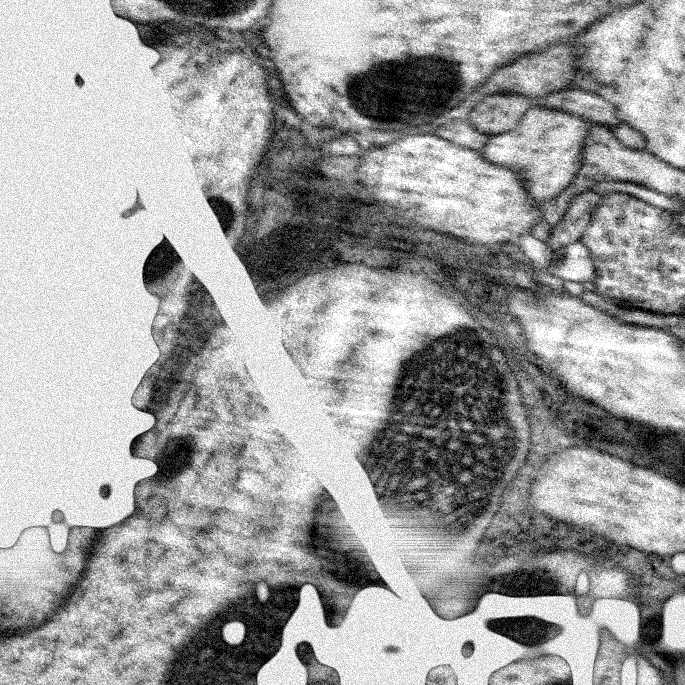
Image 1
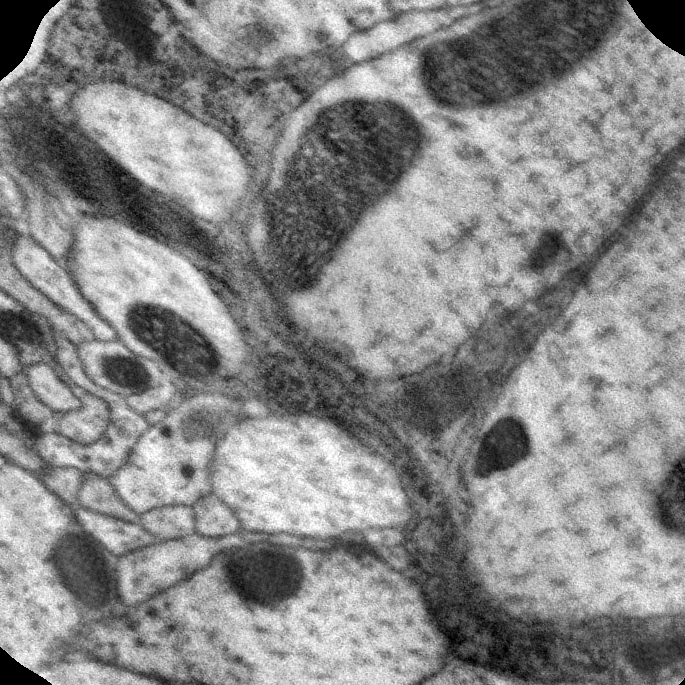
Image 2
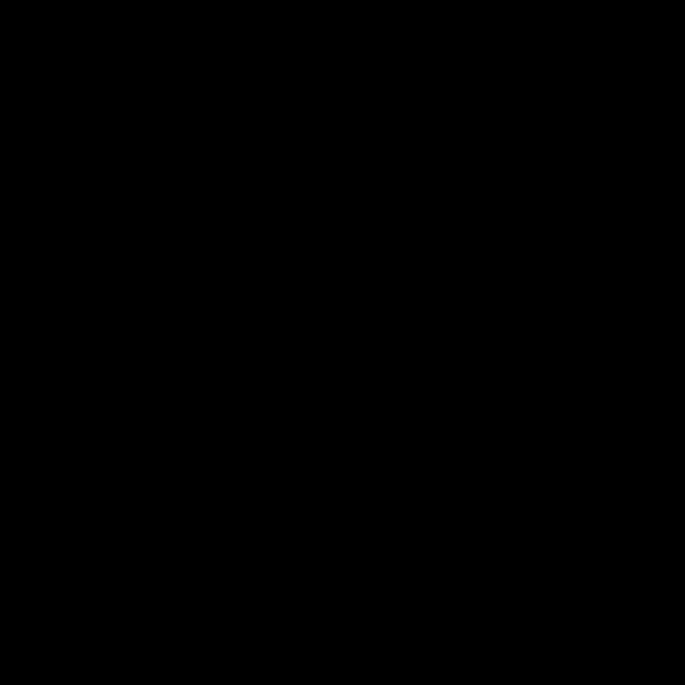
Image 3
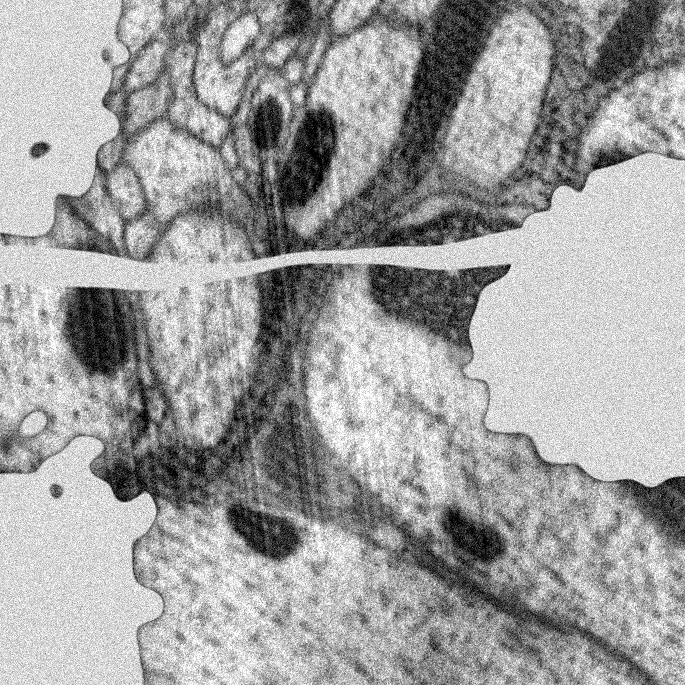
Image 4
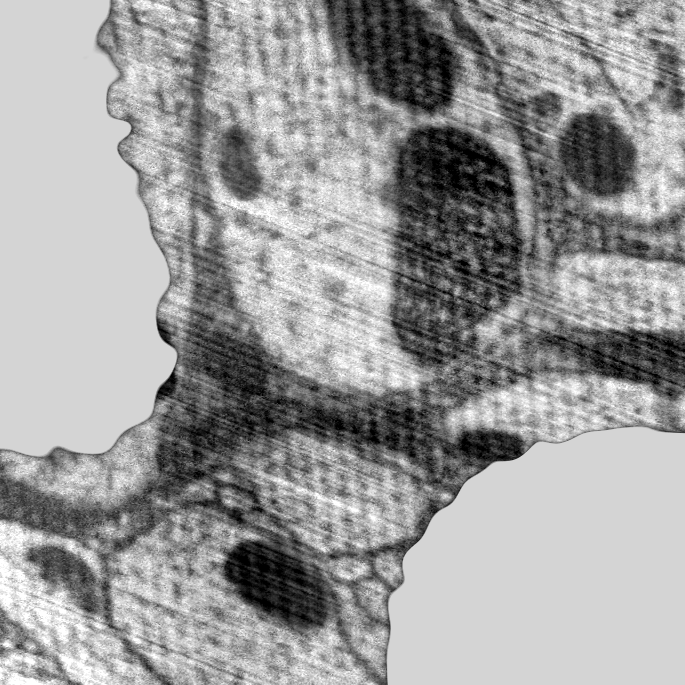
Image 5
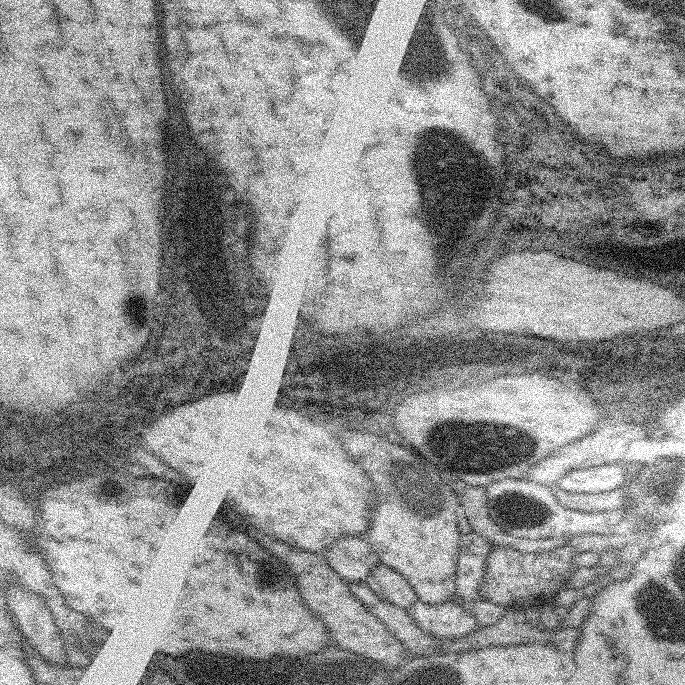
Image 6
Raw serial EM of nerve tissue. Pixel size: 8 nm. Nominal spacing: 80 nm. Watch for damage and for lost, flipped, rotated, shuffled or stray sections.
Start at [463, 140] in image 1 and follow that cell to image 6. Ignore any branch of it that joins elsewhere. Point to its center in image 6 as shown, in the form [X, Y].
[351, 558]

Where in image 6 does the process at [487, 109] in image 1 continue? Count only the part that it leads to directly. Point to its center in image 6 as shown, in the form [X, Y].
[390, 586]

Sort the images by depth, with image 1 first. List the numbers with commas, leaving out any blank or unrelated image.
1, 5, 4, 2, 6

